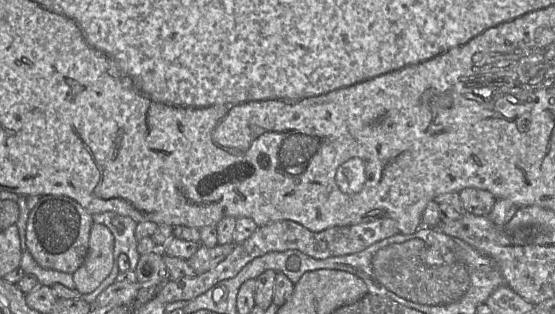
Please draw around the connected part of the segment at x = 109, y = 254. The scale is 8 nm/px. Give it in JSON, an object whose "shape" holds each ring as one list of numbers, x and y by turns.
{"shape":[[94,223,87,256,72,274,76,289,81,294,92,293,108,277,114,265,114,245,112,232,105,225]]}

